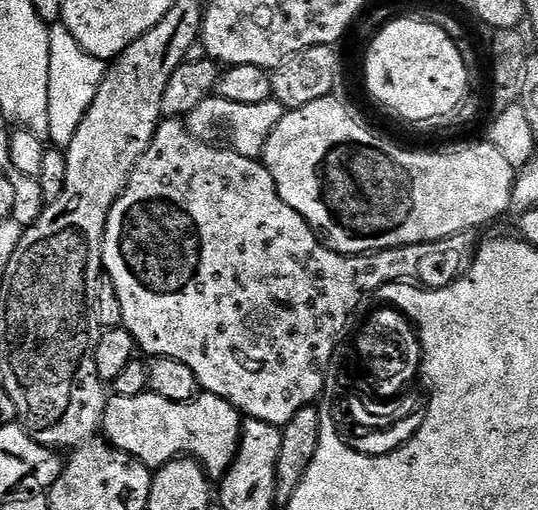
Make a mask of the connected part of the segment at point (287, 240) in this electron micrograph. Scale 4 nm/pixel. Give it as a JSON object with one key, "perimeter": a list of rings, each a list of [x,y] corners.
{"perimeter":[[[166,117],[159,123],[148,149],[134,166],[128,185],[122,190],[122,195],[114,202],[108,213],[102,266],[108,276],[108,283],[110,279],[111,285],[114,286],[114,295],[118,298],[119,309],[122,310],[121,326],[129,331],[141,350],[143,347],[147,351],[145,352],[147,356],[184,361],[184,365],[188,365],[192,373],[196,373],[199,388],[205,394],[215,395],[228,401],[243,416],[268,421],[272,425],[284,428],[300,409],[310,404],[317,404],[321,400],[322,392],[326,389],[330,362],[337,355],[339,346],[351,326],[354,312],[366,297],[385,283],[425,281],[434,285],[439,282],[438,271],[447,271],[450,277],[463,274],[472,262],[472,251],[466,248],[466,239],[465,234],[451,235],[448,239],[437,239],[434,243],[404,245],[383,251],[371,251],[365,255],[342,255],[323,242],[314,228],[307,223],[306,218],[296,213],[296,209],[292,209],[292,205],[288,205],[280,197],[265,162],[249,159],[229,146],[215,145],[195,135],[181,118]]]}

